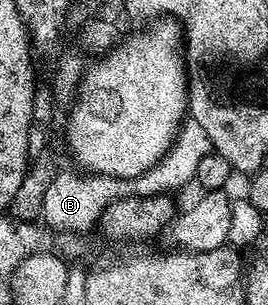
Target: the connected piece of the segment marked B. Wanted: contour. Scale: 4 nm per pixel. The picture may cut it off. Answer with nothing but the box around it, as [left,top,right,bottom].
[41,118,212,233]

